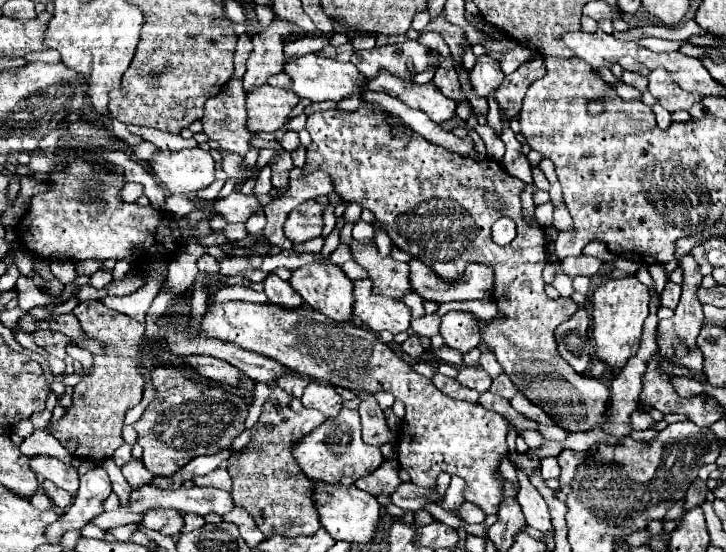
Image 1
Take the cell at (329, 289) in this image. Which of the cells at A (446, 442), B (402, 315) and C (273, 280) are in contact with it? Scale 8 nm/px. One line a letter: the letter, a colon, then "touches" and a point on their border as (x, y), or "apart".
A: touches (325, 313)
B: touches (353, 298)
C: touches (296, 291)

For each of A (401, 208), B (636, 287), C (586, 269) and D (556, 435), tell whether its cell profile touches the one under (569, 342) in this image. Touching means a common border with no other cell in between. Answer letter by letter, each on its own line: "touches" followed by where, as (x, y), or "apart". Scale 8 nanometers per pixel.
A: touches (557, 347)
B: touches (590, 332)
C: apart
D: apart

